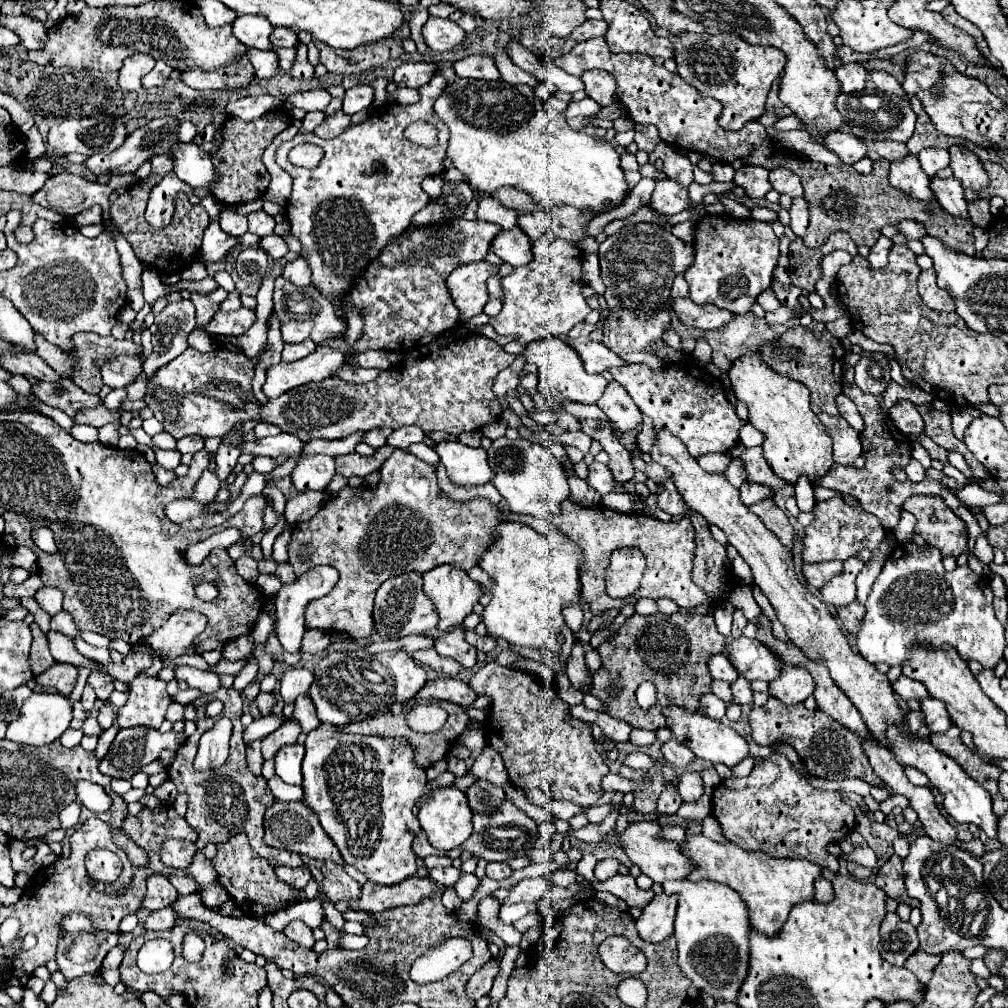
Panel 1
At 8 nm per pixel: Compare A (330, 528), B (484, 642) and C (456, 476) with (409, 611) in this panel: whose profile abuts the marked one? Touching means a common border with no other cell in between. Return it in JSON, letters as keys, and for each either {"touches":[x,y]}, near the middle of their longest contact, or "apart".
{"A":{"touches":[379,587]},"B":"apart","C":"apart"}

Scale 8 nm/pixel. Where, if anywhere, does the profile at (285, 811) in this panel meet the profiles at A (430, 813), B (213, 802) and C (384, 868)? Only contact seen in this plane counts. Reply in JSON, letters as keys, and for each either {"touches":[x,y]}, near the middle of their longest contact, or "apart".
{"A":"apart","B":{"touches":[264,833]},"C":{"touches":[324,831]}}

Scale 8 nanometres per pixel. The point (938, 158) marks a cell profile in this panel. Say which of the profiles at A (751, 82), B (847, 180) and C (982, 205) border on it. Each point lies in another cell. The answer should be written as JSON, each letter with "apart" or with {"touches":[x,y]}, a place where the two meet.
{"A":"apart","B":"apart","C":"apart"}

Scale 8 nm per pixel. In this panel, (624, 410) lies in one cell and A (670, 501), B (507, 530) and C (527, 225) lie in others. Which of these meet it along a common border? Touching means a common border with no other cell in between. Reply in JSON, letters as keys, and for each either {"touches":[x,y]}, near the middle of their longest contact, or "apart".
{"A":"apart","B":"apart","C":"apart"}

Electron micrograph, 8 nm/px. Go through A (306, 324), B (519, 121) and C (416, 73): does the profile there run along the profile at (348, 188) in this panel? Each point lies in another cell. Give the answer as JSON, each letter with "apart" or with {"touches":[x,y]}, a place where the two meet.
{"A":{"touches":[322,295]},"B":{"touches":[442,121]},"C":{"touches":[427,82]}}

